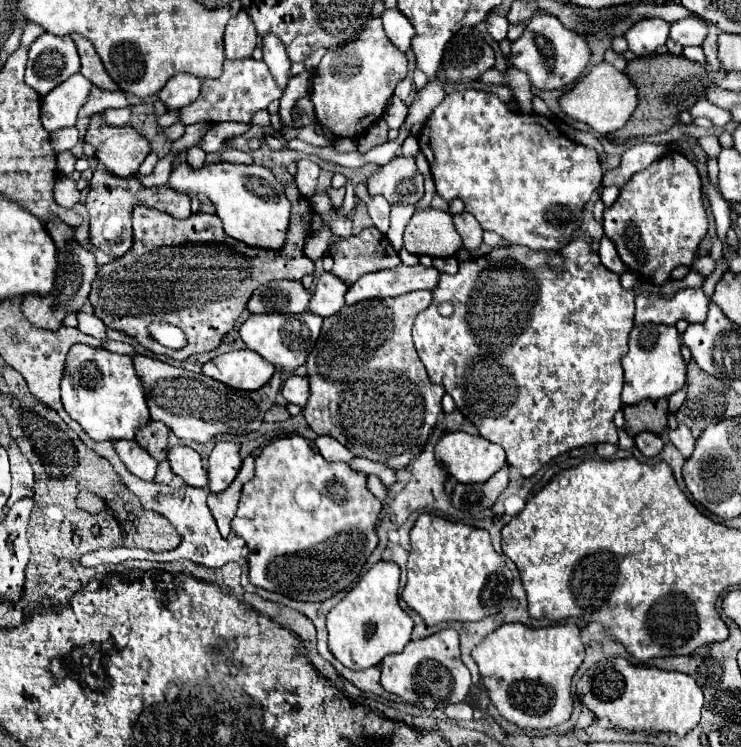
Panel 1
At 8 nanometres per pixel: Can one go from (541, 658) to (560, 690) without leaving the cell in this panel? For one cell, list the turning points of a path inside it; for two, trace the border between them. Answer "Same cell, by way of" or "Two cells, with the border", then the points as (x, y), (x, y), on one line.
Same cell, by way of (547, 673)

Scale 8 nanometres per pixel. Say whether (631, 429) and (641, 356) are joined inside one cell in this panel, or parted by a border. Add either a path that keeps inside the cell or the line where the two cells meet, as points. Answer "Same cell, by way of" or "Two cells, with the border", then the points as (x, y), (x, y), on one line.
Two cells, with the border (623, 406), (636, 405), (636, 403), (641, 403), (642, 401), (647, 400), (657, 401), (663, 398), (668, 398)

